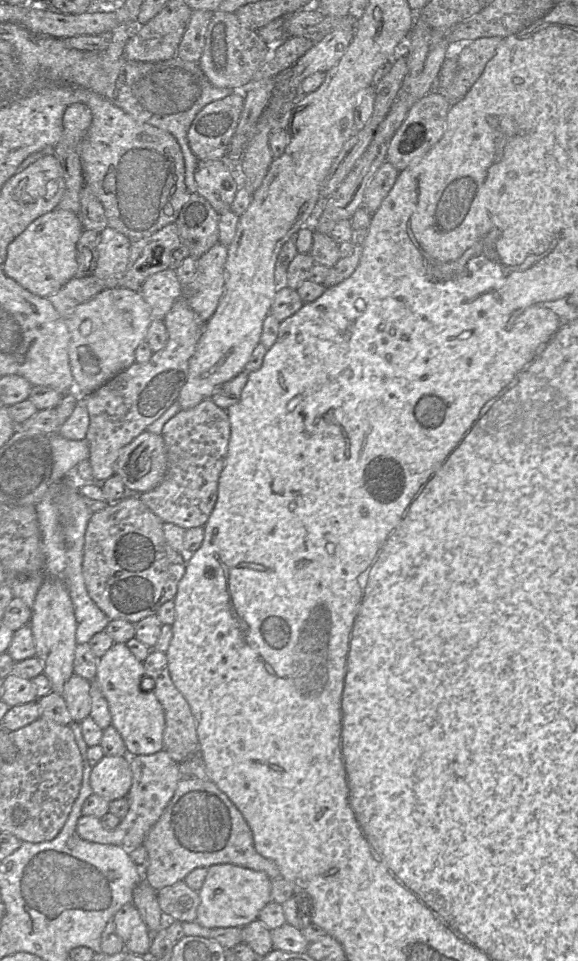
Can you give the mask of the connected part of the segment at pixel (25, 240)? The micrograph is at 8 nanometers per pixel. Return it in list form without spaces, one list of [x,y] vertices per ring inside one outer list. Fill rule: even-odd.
[[[55,209],[43,214],[9,244],[2,266],[4,273],[31,293],[48,297],[75,277],[78,269],[77,242],[83,230],[77,213]]]

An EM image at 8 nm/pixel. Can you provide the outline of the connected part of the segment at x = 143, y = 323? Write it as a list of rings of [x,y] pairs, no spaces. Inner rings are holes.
[[[118,287],[103,290],[79,304],[65,320],[70,334],[68,354],[74,391],[79,396],[88,396],[135,362],[135,350],[146,338],[152,316],[139,291]],[[84,320],[92,324],[87,335],[80,332]]]

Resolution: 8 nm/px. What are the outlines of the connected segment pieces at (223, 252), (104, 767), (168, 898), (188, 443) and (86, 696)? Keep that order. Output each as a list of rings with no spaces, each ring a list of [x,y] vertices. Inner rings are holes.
[[[218,242],[197,259],[194,280],[183,285],[182,297],[202,322],[214,314],[224,292],[228,247]]]
[[[104,756],[92,769],[90,785],[94,794],[108,801],[127,797],[132,784],[130,756]]]
[[[183,881],[157,891],[159,906],[167,919],[195,922],[200,897]]]
[[[206,399],[192,409],[180,410],[163,427],[161,433],[167,453],[167,469],[162,482],[153,490],[139,495],[144,503],[163,523],[173,523],[185,530],[205,526],[218,498],[218,481],[225,465],[230,439],[230,422],[226,410]]]
[[[73,674],[65,683],[63,697],[74,722],[81,723],[91,712],[91,682]]]

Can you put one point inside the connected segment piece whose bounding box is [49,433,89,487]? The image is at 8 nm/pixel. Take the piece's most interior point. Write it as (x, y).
(67, 454)

